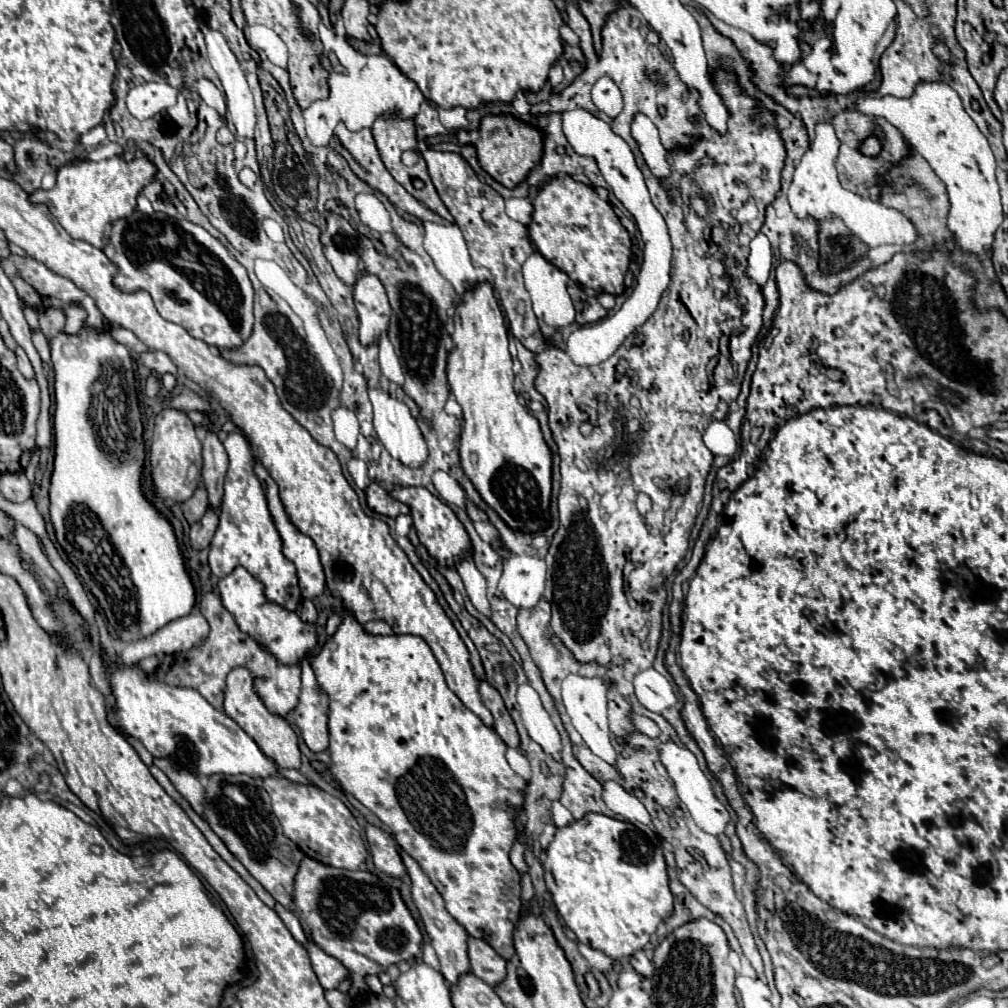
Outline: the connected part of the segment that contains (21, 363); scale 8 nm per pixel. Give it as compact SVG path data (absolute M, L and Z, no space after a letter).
M16 347L16 359L18 359L18 369L20 369L20 373L22 373L28 381L32 381L32 379L34 379L34 371L32 371L32 365L30 365L24 349Z

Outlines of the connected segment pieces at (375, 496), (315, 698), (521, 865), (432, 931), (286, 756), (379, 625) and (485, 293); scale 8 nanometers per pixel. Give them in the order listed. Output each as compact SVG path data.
M370 483L366 489L366 503L372 511L386 515L386 517L398 517L400 511L400 501L392 499L386 489L382 489L378 483Z
M303 659L302 693L294 709L302 739L312 751L328 749L328 695L318 687L310 661Z
M516 843L516 845L512 847L512 851L510 851L510 859L512 859L514 867L520 871L520 875L528 871L528 865L526 865L526 861L524 861L524 847L522 847L522 843Z
M398 847L398 851L400 851L402 863L406 865L406 871L410 875L410 881L412 881L412 899L414 899L414 905L420 911L420 917L422 917L422 923L424 923L426 933L430 937L430 943L432 943L432 947L434 947L434 951L438 955L440 973L446 977L446 981L450 985L454 985L454 975L458 975L458 971L470 971L470 963L466 963L466 929L446 911L442 895L436 891L436 887L432 885L432 881L428 879L428 875L420 869L420 865L404 849Z
M236 667L230 671L226 678L226 688L224 690L224 713L232 717L260 747L260 751L272 759L278 767L288 767L288 769L300 769L300 749L298 749L298 739L292 727L286 723L284 717L272 715L260 697L252 689L252 679L250 673L244 667Z
M368 621L362 625L362 629L368 635L392 635L394 633L386 621Z
M488 283L478 285L474 293L466 293L462 303L454 311L454 333L456 349L448 355L448 383L450 391L462 407L462 439L460 439L460 465L466 477L472 481L480 497L496 511L496 515L514 531L524 535L544 533L550 523L550 495L552 495L552 451L544 441L538 419L518 401L514 393L512 357L508 351L508 333L504 317L500 313L494 291Z

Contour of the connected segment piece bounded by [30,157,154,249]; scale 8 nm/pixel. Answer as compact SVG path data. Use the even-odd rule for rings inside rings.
M112 157L112 159L106 159L106 161L78 161L78 163L72 163L72 165L64 165L58 169L56 173L56 185L54 189L46 191L48 199L42 199L42 189L30 193L30 203L34 205L46 205L50 209L50 213L58 219L58 223L74 237L74 239L82 239L98 249L104 249L106 243L108 243L108 237L106 237L106 229L118 221L118 219L126 219L134 213L136 209L136 197L138 193L142 191L142 187L146 183L150 183L150 179L154 177L154 165L148 161L148 159L134 159L132 163L124 163L122 157Z

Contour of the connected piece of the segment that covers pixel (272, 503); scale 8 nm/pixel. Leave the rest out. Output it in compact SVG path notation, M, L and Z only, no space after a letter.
M256 461L254 471L256 471L256 475L258 475L258 479L260 479L262 487L264 487L264 493L266 493L266 499L268 499L270 515L272 515L272 519L274 519L274 525L276 525L280 537L282 537L282 553L284 553L284 557L286 557L288 561L292 561L294 567L296 567L298 585L300 585L300 589L302 589L302 597L314 599L314 597L318 597L318 595L324 591L324 587L326 587L324 571L322 571L322 565L320 565L320 559L318 559L318 549L316 549L314 541L312 541L308 535L302 535L302 533L292 525L292 521L290 521L290 517L286 515L284 505L282 505L282 501L280 501L278 485L276 485L276 481L270 477L270 473L268 473L258 461Z

